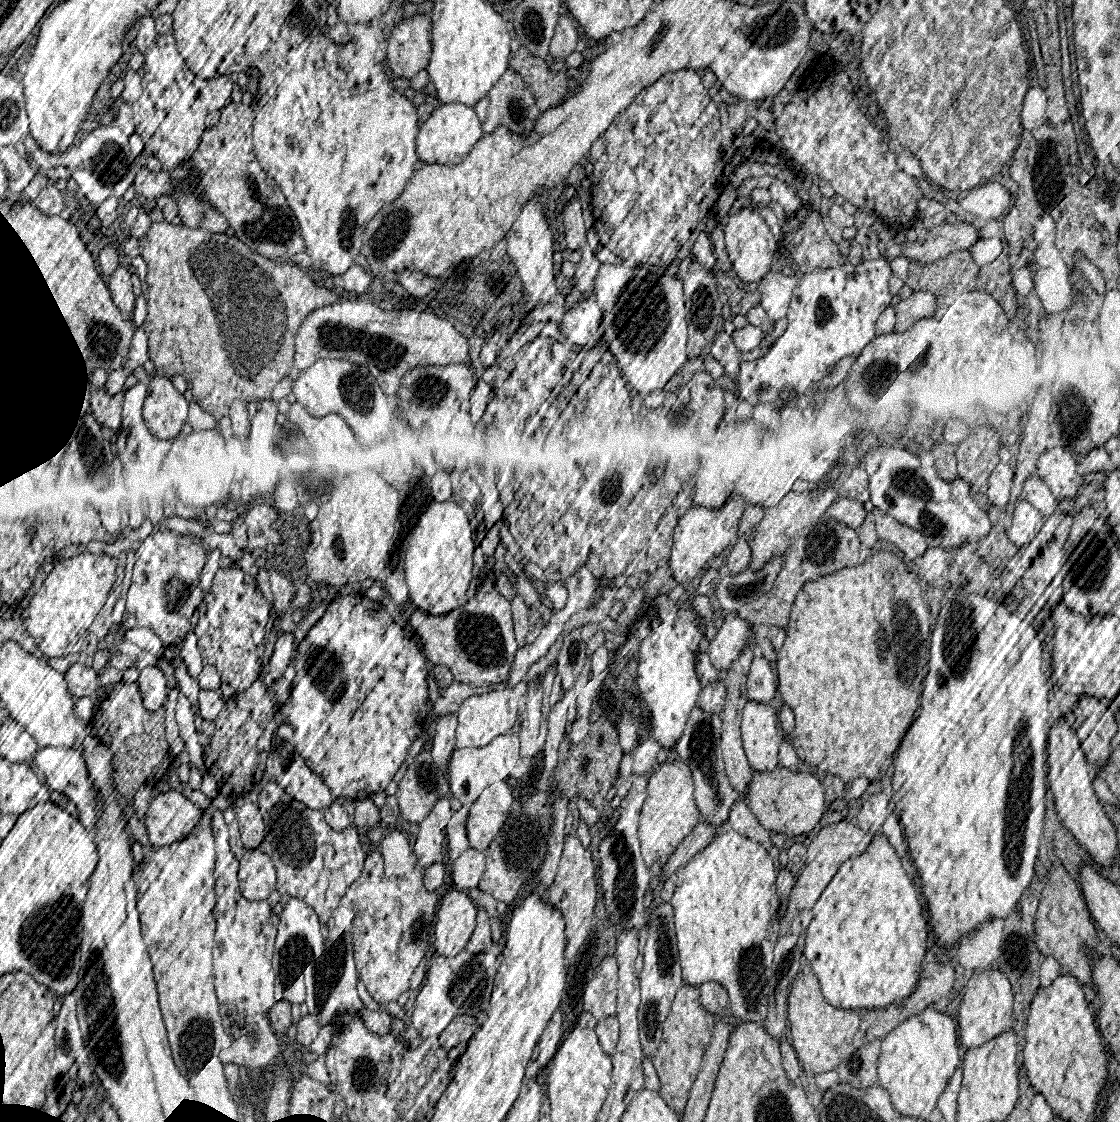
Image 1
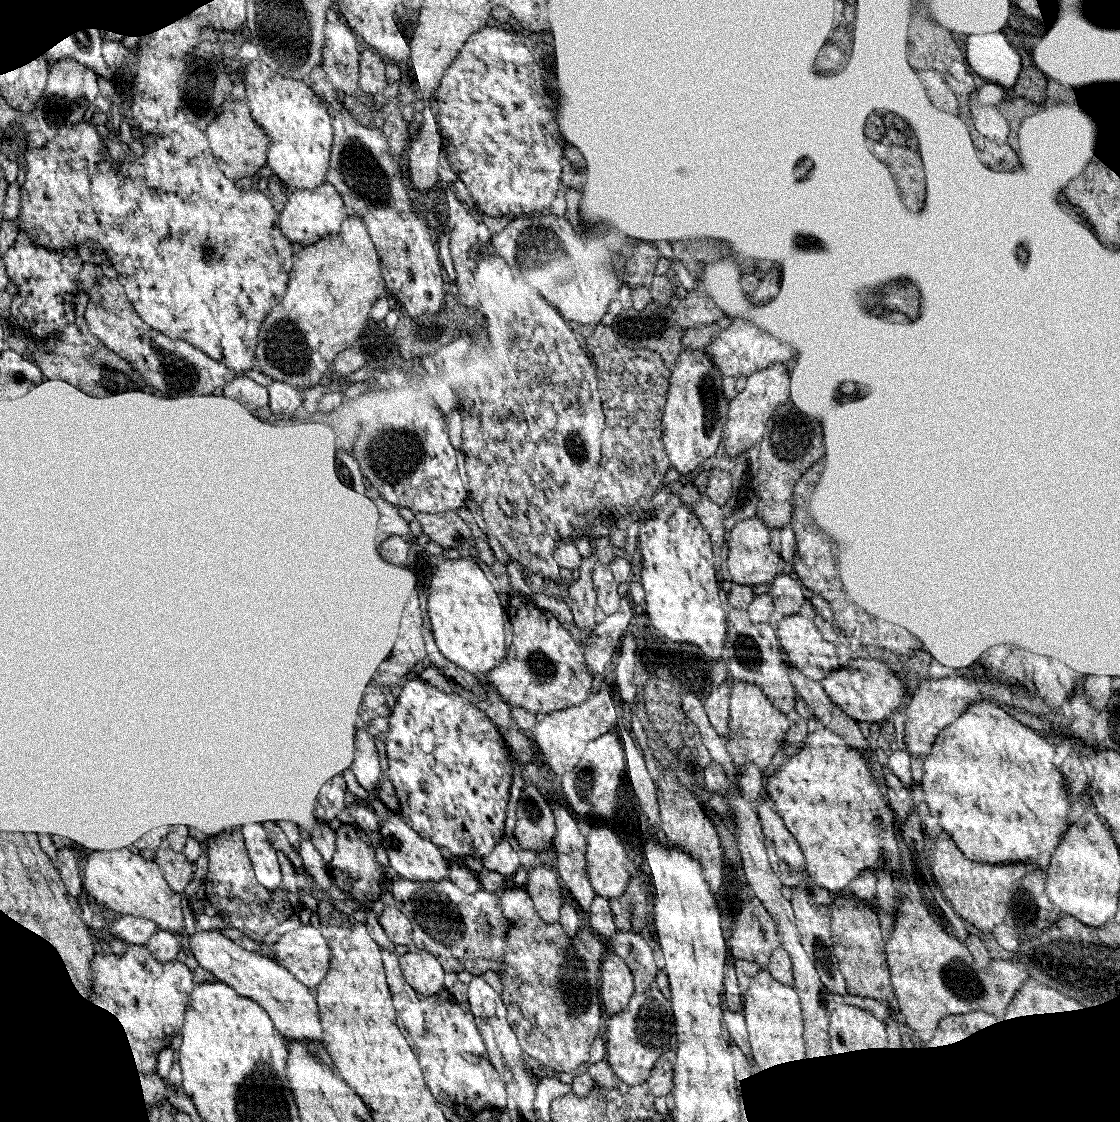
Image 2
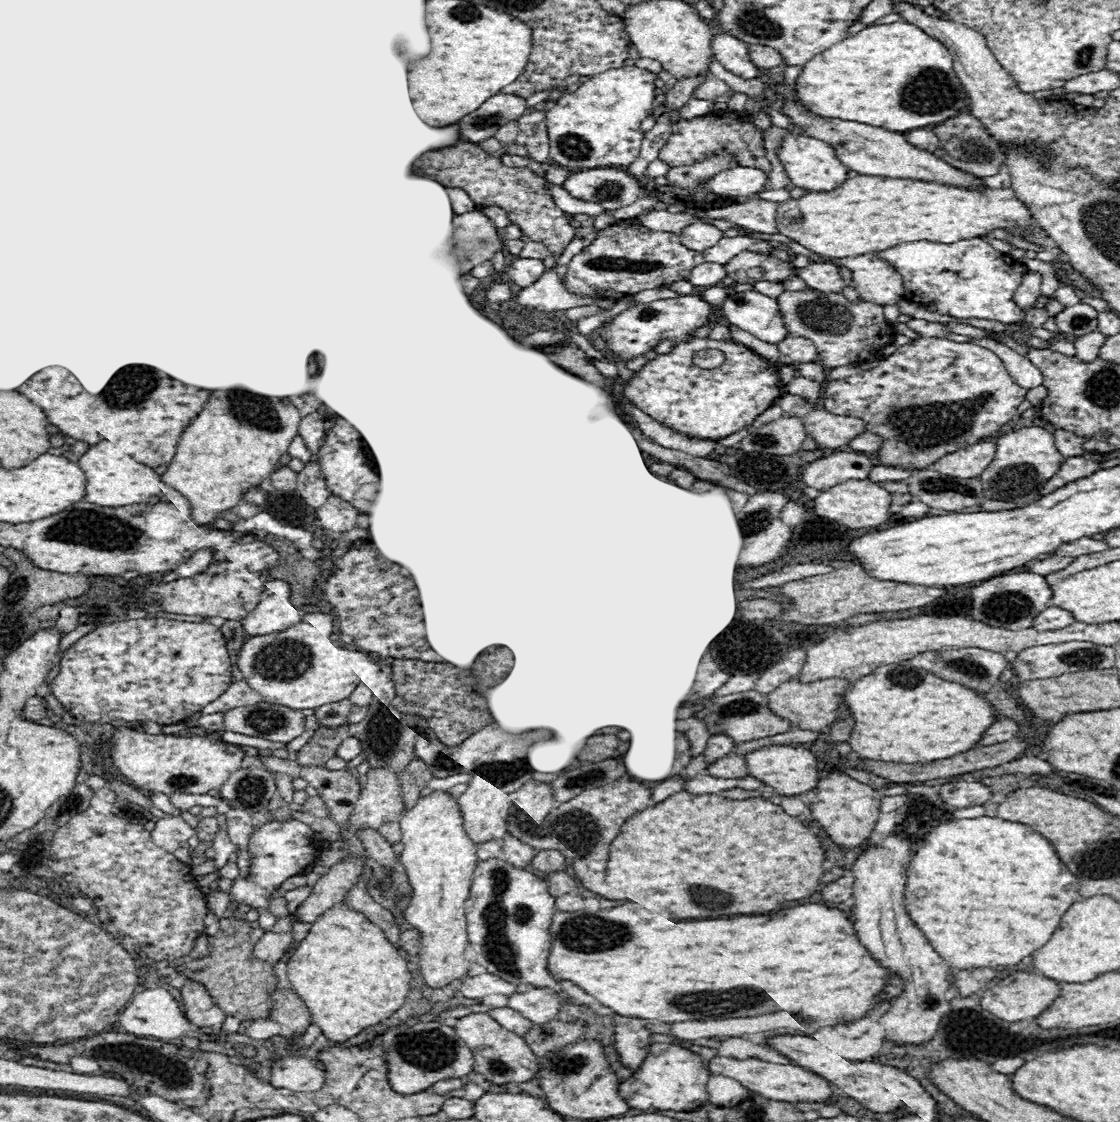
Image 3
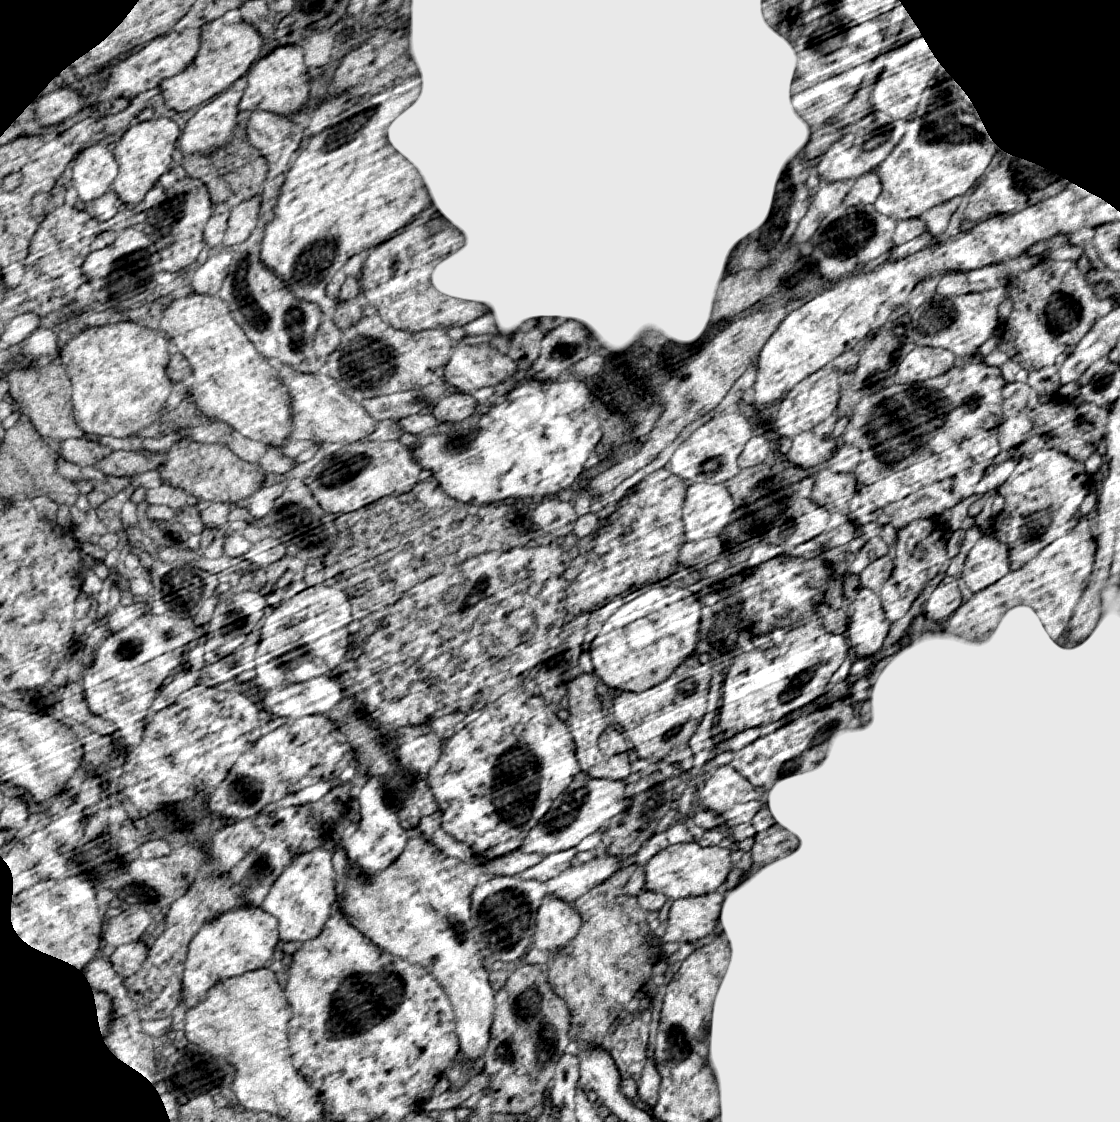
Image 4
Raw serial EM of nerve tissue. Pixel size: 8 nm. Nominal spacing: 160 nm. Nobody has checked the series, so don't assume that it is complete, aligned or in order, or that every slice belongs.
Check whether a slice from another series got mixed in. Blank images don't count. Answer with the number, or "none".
none

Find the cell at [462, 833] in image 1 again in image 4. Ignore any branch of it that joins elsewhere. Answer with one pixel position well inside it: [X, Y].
[814, 447]

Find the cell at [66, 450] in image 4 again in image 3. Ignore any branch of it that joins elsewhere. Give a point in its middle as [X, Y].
[270, 948]

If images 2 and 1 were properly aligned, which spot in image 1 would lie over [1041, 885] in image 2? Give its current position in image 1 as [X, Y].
[884, 1058]

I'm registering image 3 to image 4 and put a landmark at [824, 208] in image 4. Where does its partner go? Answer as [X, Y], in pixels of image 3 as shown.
[1008, 644]

